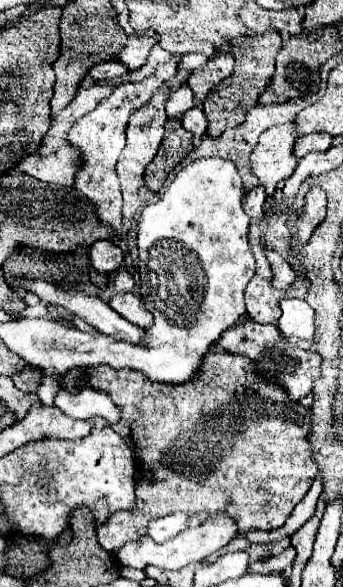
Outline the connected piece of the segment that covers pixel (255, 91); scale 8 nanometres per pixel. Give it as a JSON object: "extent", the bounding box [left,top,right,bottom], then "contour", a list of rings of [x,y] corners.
{"extent":[204,31,282,135],"contour":[[[268,31],[258,37],[238,39],[238,43],[232,43],[232,47],[236,59],[234,73],[222,83],[218,83],[218,87],[214,87],[214,91],[210,91],[210,95],[204,101],[204,113],[208,117],[208,135],[220,135],[222,131],[244,123],[246,113],[258,105],[260,95],[274,77],[274,65],[276,65],[274,57],[282,49],[282,41],[278,31]]]}

